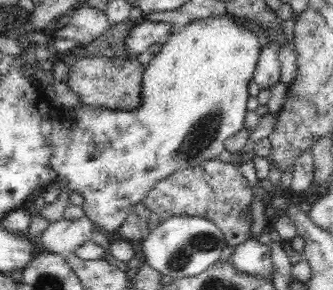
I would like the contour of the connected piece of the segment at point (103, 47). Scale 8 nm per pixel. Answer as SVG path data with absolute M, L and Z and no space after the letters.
M127 19L123 22L112 24L101 36L95 38L95 40L76 44L70 51L63 55L61 61L65 63L66 66L69 66L73 65L77 60L85 59L86 56L107 56L109 59L129 59L130 57L137 58L137 56L127 55L127 51L125 51L125 43L123 43L123 40L129 36L131 28L133 28L137 22L137 20L133 21L131 19Z

